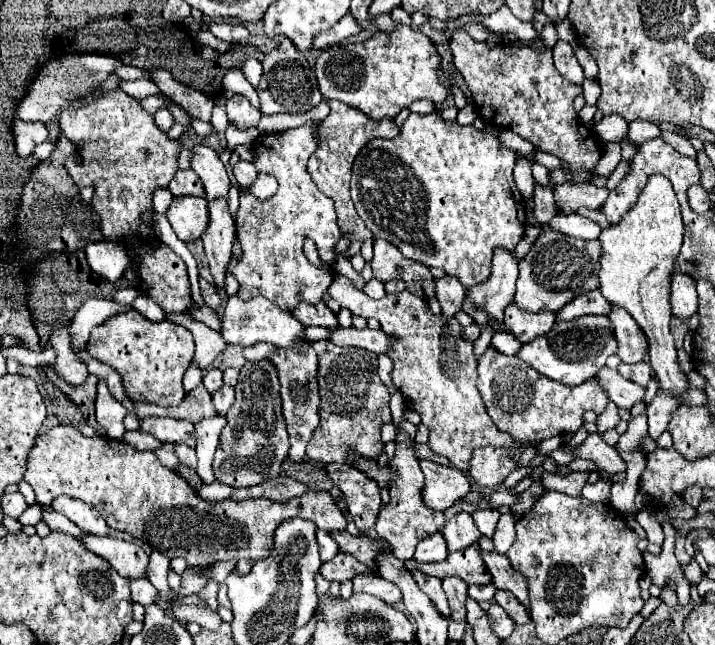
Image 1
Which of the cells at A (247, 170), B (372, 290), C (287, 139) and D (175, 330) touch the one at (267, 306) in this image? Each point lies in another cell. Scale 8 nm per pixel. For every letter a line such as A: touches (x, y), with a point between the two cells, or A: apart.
A: apart
B: apart
C: touches (267, 298)
D: apart

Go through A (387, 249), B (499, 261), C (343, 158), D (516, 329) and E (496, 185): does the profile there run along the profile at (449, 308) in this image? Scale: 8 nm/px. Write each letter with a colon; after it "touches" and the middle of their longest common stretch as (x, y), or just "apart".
A: touches (435, 288)
B: touches (464, 299)
C: apart
D: apart
E: touches (458, 279)

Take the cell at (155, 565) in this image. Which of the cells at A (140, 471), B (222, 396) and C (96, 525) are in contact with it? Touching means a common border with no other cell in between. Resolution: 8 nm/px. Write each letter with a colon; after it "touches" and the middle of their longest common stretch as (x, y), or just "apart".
A: touches (163, 553)
B: apart
C: apart

